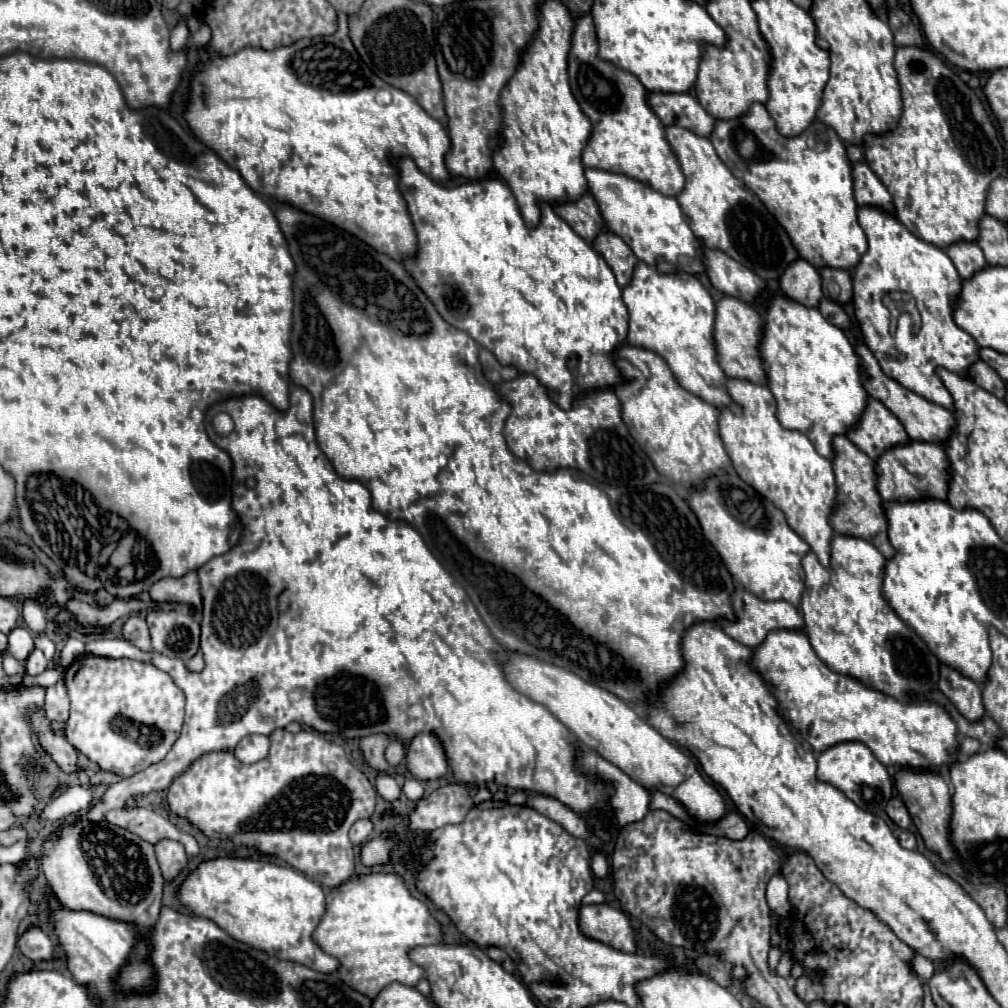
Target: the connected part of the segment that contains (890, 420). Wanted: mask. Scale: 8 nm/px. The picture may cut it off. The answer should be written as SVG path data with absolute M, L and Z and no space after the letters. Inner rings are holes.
M869 398L865 414L849 432L849 440L877 460L885 450L907 444L909 436L895 414L891 414L879 400Z

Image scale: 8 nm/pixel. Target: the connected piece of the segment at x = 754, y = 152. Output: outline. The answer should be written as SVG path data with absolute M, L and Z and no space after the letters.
M753 104L751 110L737 120L717 120L711 134L711 144L715 146L719 158L727 168L745 182L745 186L765 204L765 208L777 218L777 222L787 230L793 246L811 266L819 268L841 268L853 270L861 256L867 252L867 238L857 222L857 202L853 198L853 178L851 162L847 158L845 146L835 130L815 122L801 136L785 138L777 134L775 122L763 104Z

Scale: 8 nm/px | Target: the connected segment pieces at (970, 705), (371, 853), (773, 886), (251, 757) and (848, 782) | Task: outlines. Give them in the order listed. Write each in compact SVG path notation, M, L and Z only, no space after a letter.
M941 666L939 688L969 722L977 722L983 718L985 706L981 700L981 692L983 692L981 684L961 676L957 670L949 666Z
M373 838L371 842L367 842L361 850L361 860L367 866L373 864L387 864L389 862L389 852L393 848L391 840L383 840L383 838Z
M775 874L767 884L767 904L777 916L789 916L793 910L787 898L787 890L789 886L779 874Z
M261 734L245 736L235 748L235 756L245 764L251 764L251 762L265 758L267 752L269 752L269 738L261 736Z
M841 742L827 748L817 758L817 778L821 778L821 782L837 786L851 802L871 814L883 814L887 802L893 796L893 782L887 774L887 768L873 756L873 752L863 742Z

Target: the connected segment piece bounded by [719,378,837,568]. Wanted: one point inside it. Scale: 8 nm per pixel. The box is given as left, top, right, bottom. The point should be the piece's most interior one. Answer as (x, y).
(782, 465)

